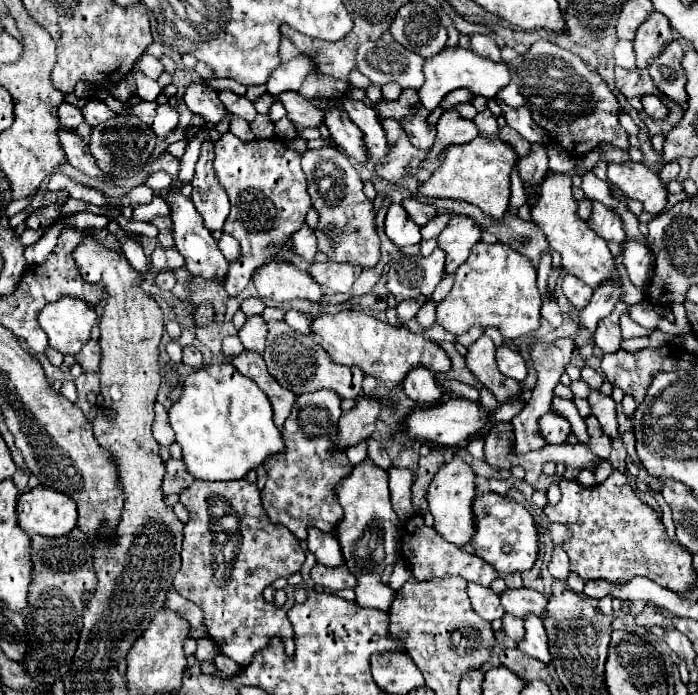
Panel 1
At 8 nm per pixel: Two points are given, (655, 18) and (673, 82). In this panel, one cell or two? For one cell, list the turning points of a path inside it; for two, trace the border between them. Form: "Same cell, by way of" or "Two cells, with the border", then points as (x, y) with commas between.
Two cells, with the border (647, 68), (677, 38)

